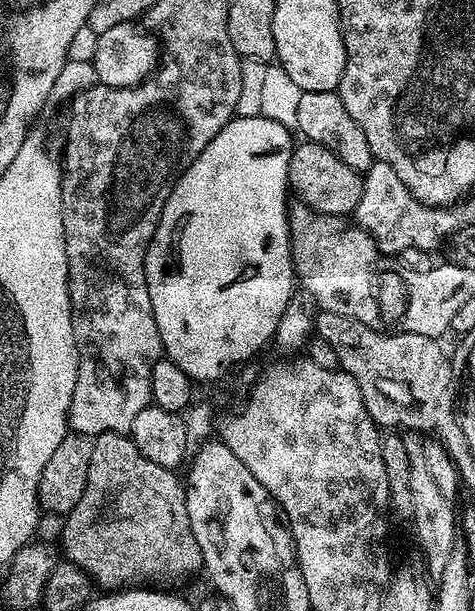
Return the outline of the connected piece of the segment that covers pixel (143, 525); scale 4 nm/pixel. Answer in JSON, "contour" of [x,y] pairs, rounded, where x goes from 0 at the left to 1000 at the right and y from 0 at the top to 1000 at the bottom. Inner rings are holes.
{"contour":[[[219,707],[213,714],[196,720],[196,741],[192,743],[192,769],[183,769],[183,795],[175,802],[175,815],[166,815],[158,835],[137,846],[131,877],[124,895],[137,902],[135,915],[143,921],[166,926],[185,939],[198,957],[217,961],[221,966],[246,966],[274,953],[322,953],[314,949],[381,949],[387,943],[398,943],[404,936],[421,938],[432,928],[427,907],[419,900],[419,887],[411,887],[411,874],[402,867],[402,848],[394,848],[394,822],[389,820],[389,792],[373,781],[375,774],[360,766],[345,766],[318,750],[301,750],[301,741],[293,738],[293,730],[284,730],[278,714],[259,707]]]}

